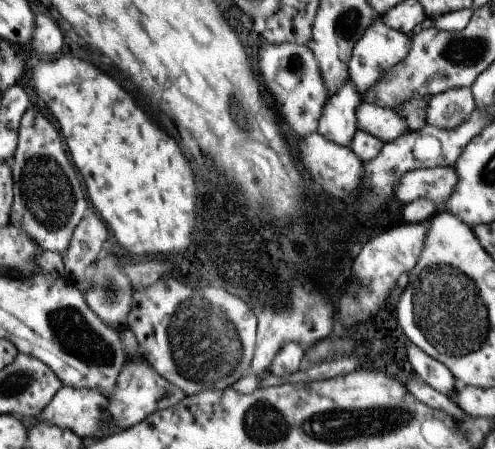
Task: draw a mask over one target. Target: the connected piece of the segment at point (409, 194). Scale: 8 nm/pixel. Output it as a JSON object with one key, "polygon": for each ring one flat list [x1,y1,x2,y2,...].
{"polygon":[[453,166,411,169,399,176,393,197,406,208,412,201,427,199,437,210,443,210,447,198,453,194,455,184,457,174]]}

